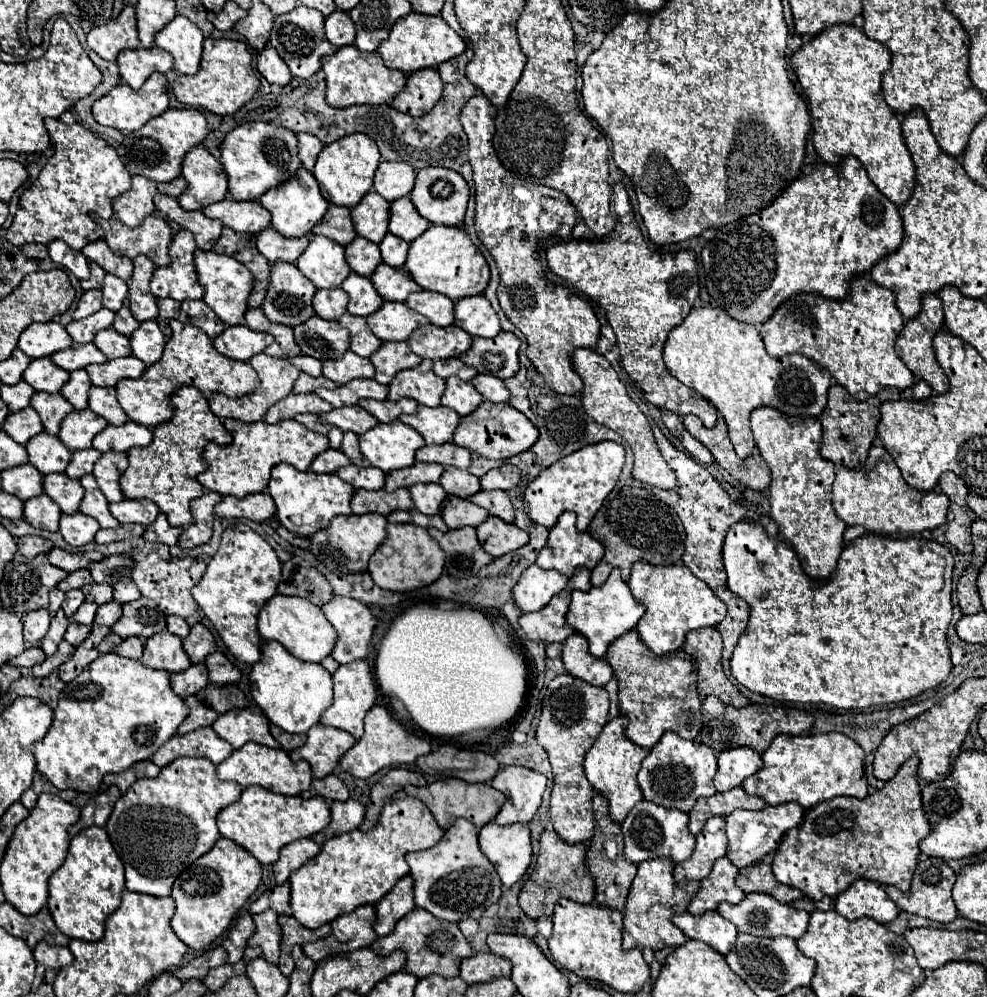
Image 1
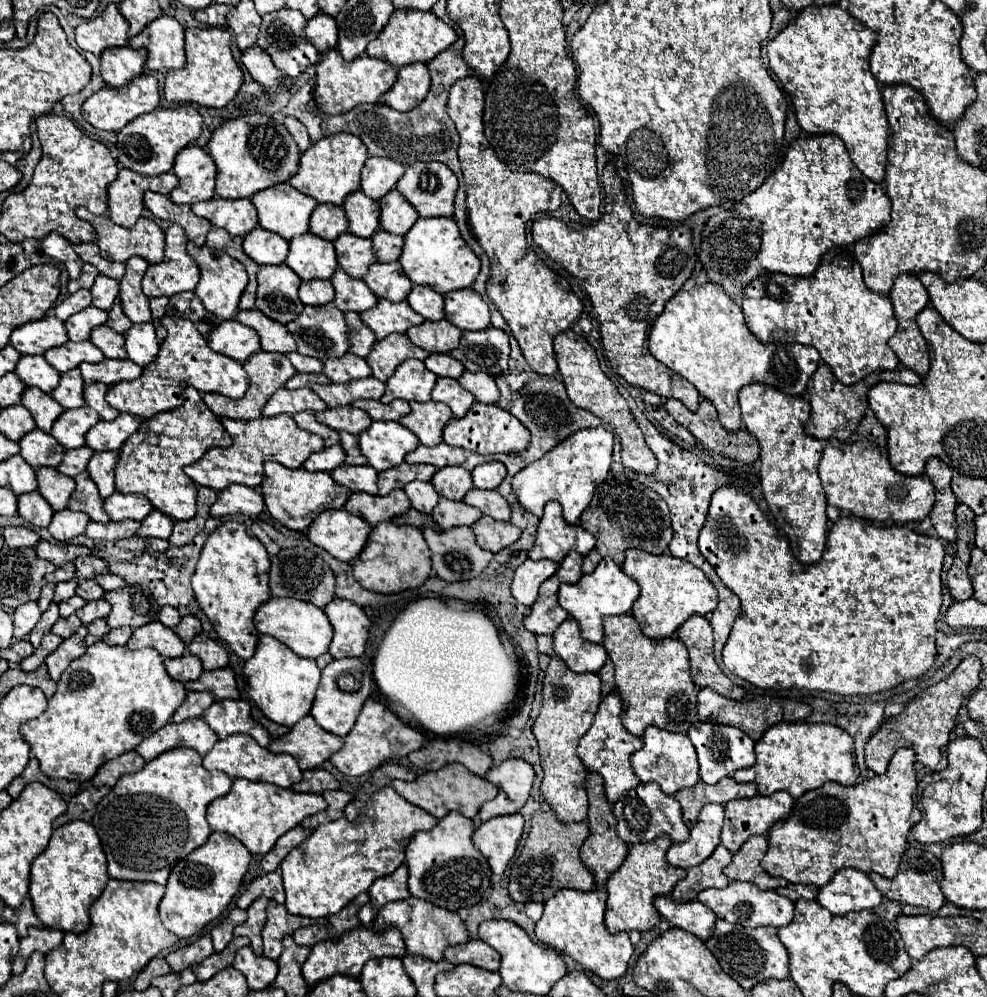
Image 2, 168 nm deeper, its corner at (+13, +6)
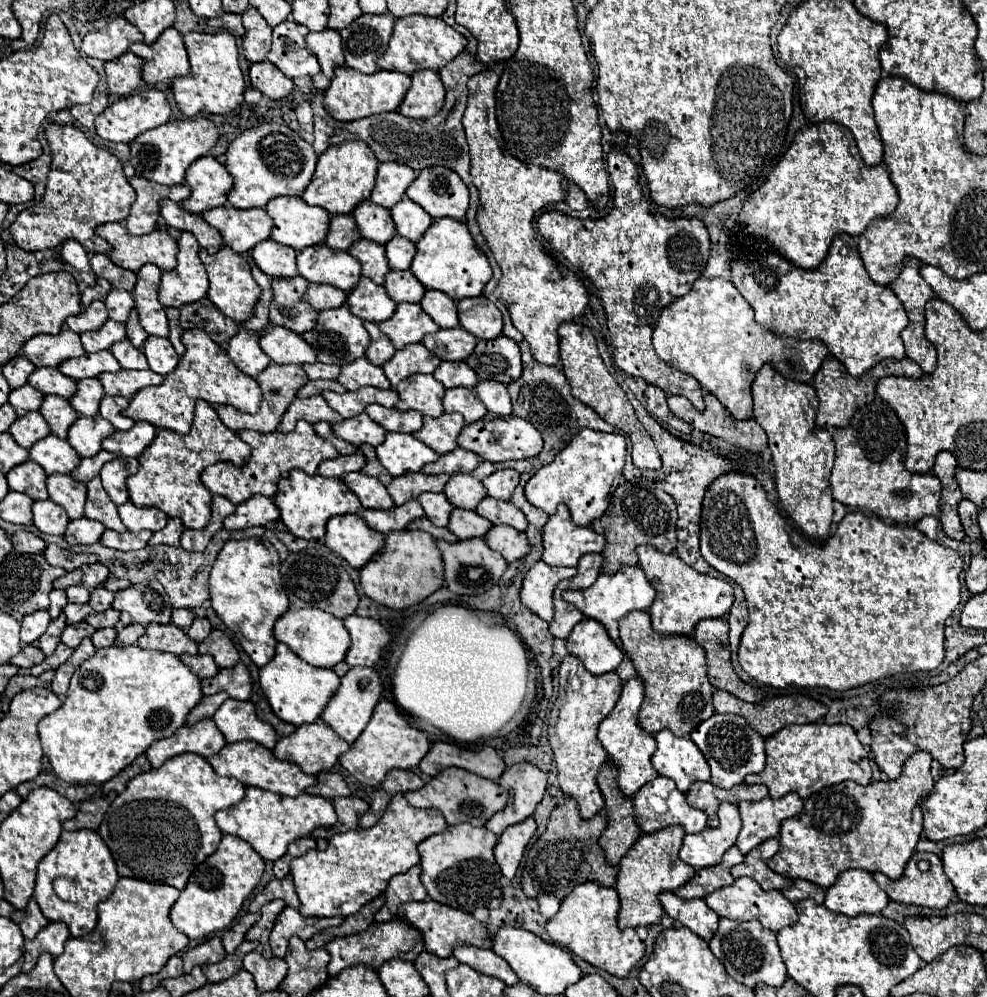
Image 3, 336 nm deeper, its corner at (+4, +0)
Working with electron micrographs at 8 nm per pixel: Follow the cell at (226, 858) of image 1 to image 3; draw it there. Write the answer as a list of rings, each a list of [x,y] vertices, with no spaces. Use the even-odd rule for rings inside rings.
[[[224,835],[216,853],[200,863],[190,875],[186,887],[170,911],[172,925],[188,935],[188,939],[202,939],[214,931],[226,929],[238,915],[244,899],[252,893],[264,873],[264,859],[240,837]]]

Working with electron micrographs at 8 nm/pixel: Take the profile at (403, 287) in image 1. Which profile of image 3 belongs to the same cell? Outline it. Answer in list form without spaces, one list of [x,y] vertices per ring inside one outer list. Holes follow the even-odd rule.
[[[390,269],[386,273],[386,293],[396,301],[406,301],[406,303],[420,303],[422,295],[426,293],[426,289],[422,287],[422,283],[414,277],[412,271],[394,271]]]

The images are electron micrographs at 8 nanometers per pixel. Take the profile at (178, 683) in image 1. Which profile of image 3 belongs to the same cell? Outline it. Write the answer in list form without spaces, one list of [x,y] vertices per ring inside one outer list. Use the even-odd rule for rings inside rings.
[[[180,655],[180,661],[200,679],[208,679],[218,673],[218,667],[210,655]]]

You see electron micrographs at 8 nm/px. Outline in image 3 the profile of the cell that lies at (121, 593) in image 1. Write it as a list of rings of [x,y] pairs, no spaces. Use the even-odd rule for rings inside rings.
[[[108,577],[106,581],[104,581],[104,587],[108,589],[108,591],[112,591],[112,593],[116,593],[116,591],[120,591],[120,589],[126,589],[126,587],[130,587],[132,583],[128,581],[128,579],[118,579],[118,577]]]

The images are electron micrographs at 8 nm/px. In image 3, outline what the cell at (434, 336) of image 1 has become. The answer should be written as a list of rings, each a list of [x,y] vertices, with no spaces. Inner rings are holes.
[[[454,327],[430,333],[422,339],[422,343],[442,361],[462,361],[474,351],[476,337],[462,327]]]

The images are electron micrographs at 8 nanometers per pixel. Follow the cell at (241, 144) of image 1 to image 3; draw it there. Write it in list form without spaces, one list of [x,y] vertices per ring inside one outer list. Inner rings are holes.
[[[260,123],[242,131],[226,151],[226,169],[234,179],[228,201],[236,209],[266,207],[266,203],[280,195],[302,195],[316,169],[316,153],[312,145],[286,125]]]

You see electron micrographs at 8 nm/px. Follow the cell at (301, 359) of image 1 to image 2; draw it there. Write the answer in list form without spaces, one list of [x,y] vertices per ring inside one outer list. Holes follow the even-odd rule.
[[[287,353],[287,359],[293,363],[293,367],[299,373],[321,373],[323,371],[323,361],[319,361],[319,359],[303,357],[299,353]]]

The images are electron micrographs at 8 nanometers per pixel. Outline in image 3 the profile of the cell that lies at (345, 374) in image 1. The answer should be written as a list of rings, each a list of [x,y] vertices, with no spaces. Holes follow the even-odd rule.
[[[360,357],[348,365],[342,367],[338,381],[350,391],[350,389],[360,389],[364,385],[372,385],[378,389],[390,389],[390,383],[382,371],[382,367],[372,365],[366,357]]]

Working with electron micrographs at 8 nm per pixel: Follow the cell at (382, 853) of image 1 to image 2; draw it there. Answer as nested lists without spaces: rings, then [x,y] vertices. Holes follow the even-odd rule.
[[[385,787],[369,797],[363,813],[355,821],[347,821],[345,817],[337,821],[329,821],[319,825],[293,853],[289,853],[283,863],[283,885],[285,885],[285,907],[291,915],[303,915],[303,917],[329,917],[339,913],[349,901],[353,901],[359,893],[367,891],[371,883],[383,875],[393,873],[403,861],[405,861],[405,847],[411,841],[411,837],[419,831],[429,831],[437,825],[437,819],[423,811],[421,807],[415,807],[413,803],[405,801],[401,795],[395,793],[395,789]]]

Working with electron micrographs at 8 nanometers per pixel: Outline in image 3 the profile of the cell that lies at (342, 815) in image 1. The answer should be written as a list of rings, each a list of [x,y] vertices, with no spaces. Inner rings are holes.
[[[336,797],[332,799],[332,805],[338,813],[338,829],[348,831],[358,827],[360,815],[368,809],[368,803],[360,797]]]

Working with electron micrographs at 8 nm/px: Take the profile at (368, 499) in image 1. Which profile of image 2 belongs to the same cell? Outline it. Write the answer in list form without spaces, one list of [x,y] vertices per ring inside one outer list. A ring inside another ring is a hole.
[[[397,489],[385,497],[365,495],[365,493],[351,493],[345,503],[345,509],[357,517],[363,517],[369,525],[377,525],[381,521],[391,521],[401,513],[407,513],[411,507],[403,489]]]

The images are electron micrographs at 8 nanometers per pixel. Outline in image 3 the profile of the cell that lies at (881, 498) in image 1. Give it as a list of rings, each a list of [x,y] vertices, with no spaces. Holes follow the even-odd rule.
[[[878,401],[864,405],[850,427],[834,431],[836,461],[830,477],[832,495],[850,509],[862,509],[894,523],[918,523],[926,515],[938,517],[940,481],[932,475],[914,475],[904,469],[906,435],[896,413]]]

